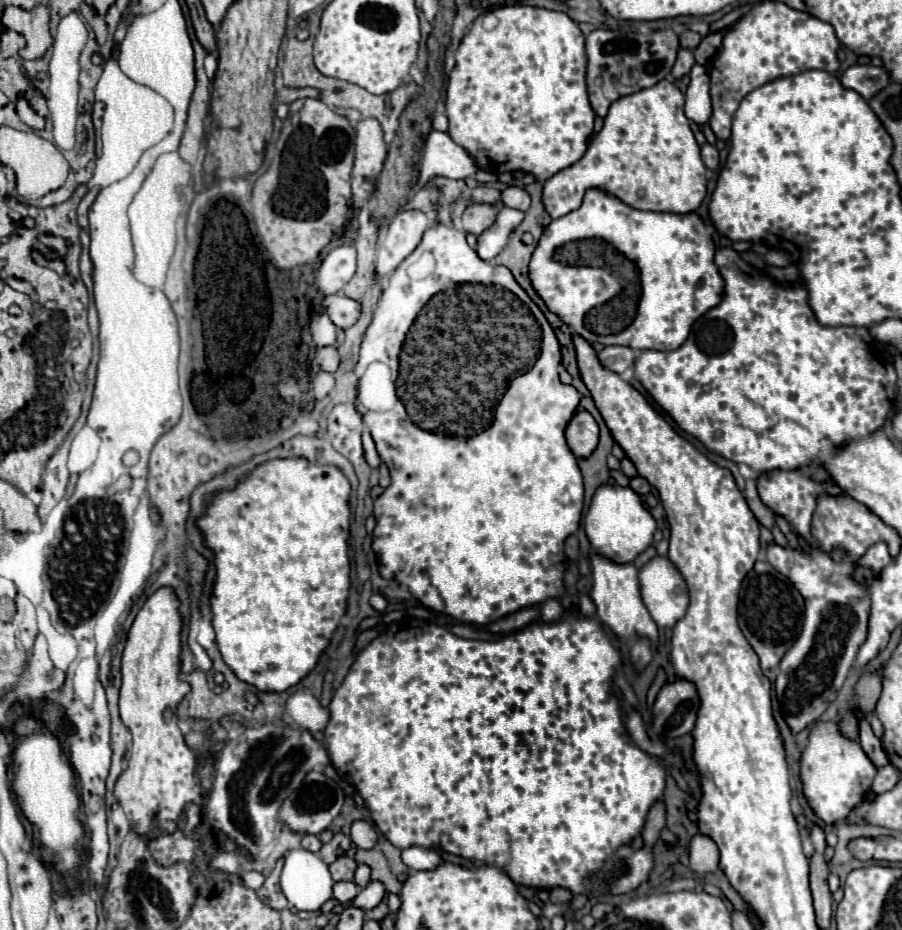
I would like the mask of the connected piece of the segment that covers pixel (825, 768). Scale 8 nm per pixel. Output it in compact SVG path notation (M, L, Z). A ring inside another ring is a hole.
M835 721L813 723L809 741L801 755L801 781L805 795L819 819L825 823L843 823L851 809L863 801L863 795L871 791L875 773L877 769L861 749L859 741L845 739Z

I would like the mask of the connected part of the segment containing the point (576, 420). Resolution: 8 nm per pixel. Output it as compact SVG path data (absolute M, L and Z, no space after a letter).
M585 409L577 411L565 429L567 445L575 457L589 457L599 441L599 427Z

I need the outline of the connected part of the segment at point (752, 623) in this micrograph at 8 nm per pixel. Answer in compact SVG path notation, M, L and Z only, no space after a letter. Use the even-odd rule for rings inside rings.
M757 561L753 571L745 577L739 595L739 627L749 645L761 659L761 669L773 669L779 665L785 651L795 643L803 623L803 597L793 583L775 571L767 561Z

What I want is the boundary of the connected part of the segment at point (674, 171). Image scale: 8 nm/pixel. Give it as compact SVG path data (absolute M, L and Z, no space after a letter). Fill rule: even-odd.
M667 79L659 81L651 89L641 89L611 103L611 109L603 121L603 129L589 143L587 153L575 165L561 169L543 185L543 205L545 211L557 219L575 211L587 189L601 189L603 193L617 197L625 205L639 211L657 211L657 213L693 213L707 195L707 167L701 161L699 145L689 127L689 119L683 113L683 93L679 87Z

